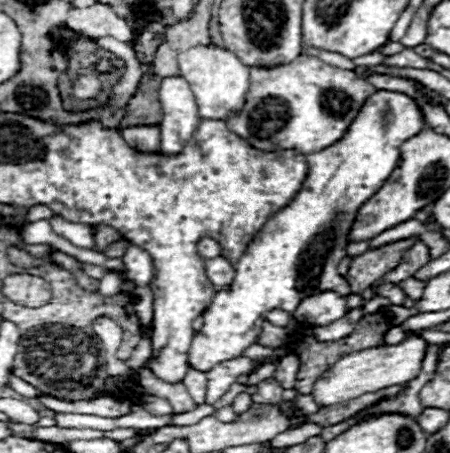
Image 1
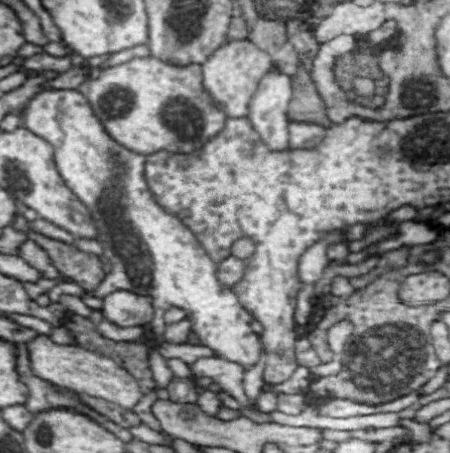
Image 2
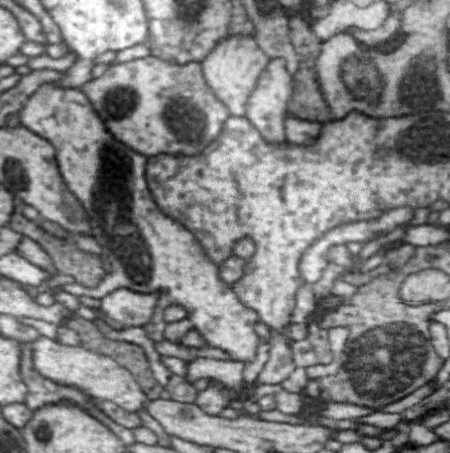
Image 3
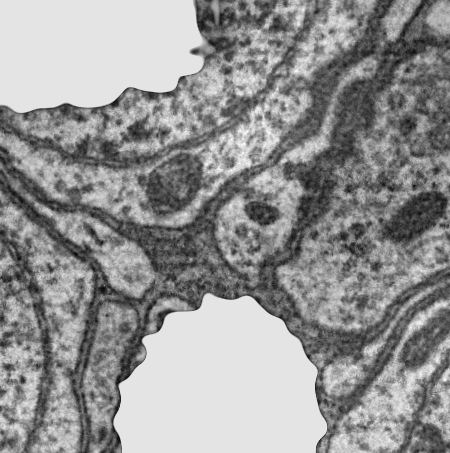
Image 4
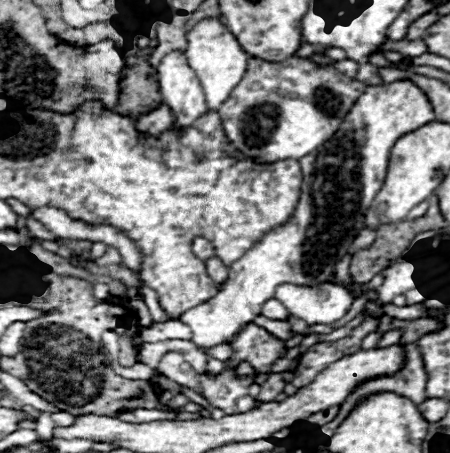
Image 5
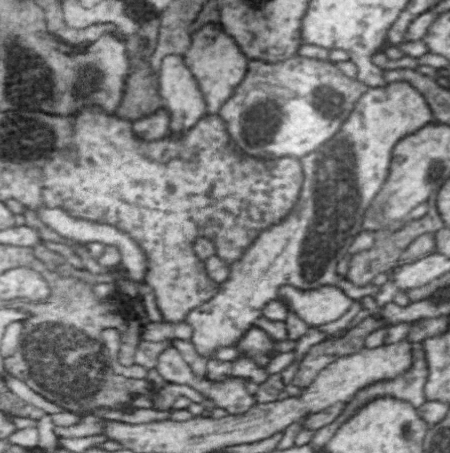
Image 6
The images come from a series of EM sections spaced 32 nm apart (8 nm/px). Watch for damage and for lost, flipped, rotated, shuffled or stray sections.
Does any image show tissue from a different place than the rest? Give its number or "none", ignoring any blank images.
4

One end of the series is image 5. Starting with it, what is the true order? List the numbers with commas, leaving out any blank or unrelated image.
5, 6, 3, 2, 1

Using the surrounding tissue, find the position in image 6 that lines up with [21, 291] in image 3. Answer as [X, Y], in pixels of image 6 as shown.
[428, 291]

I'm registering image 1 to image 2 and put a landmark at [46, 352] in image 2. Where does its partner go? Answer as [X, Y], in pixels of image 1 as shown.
[403, 352]

